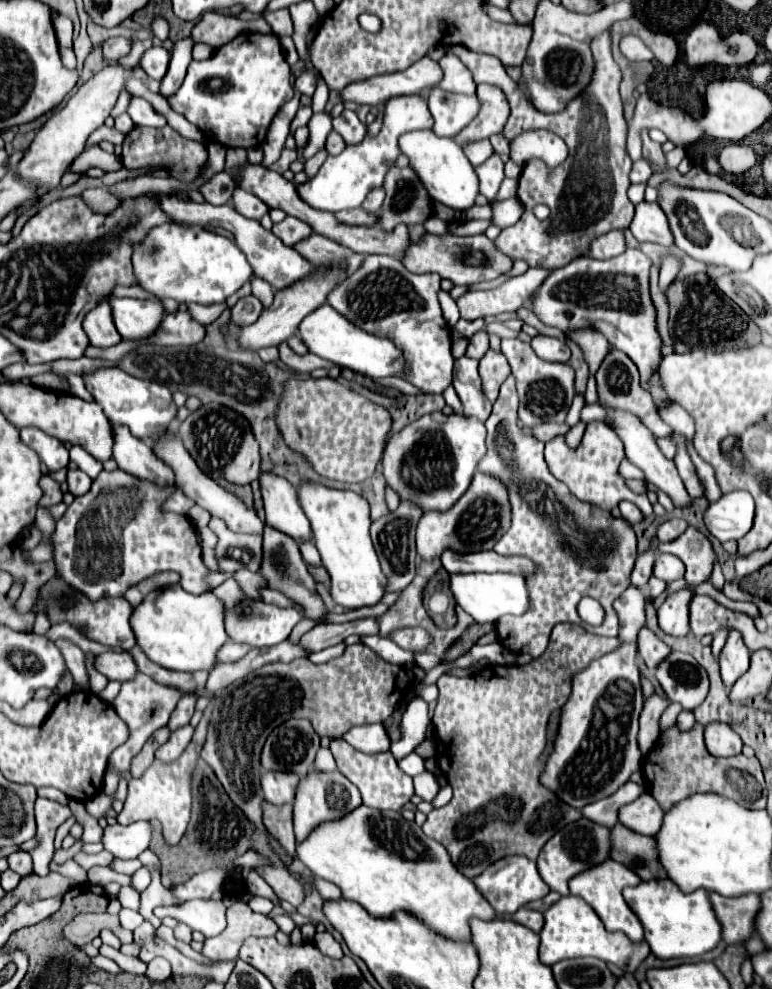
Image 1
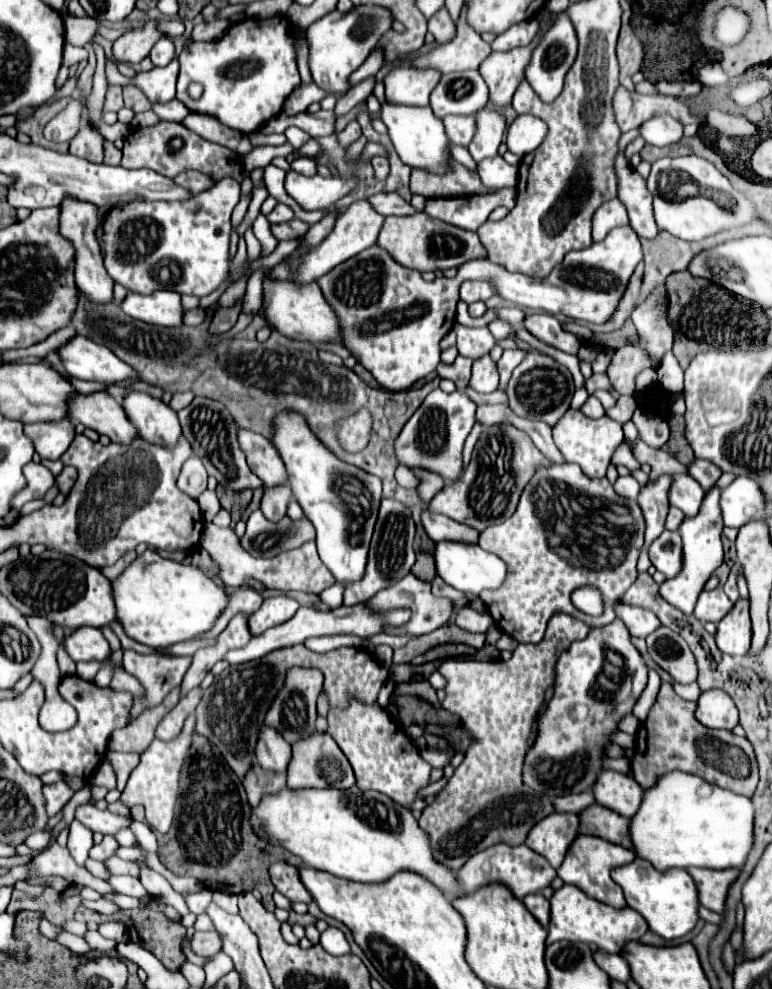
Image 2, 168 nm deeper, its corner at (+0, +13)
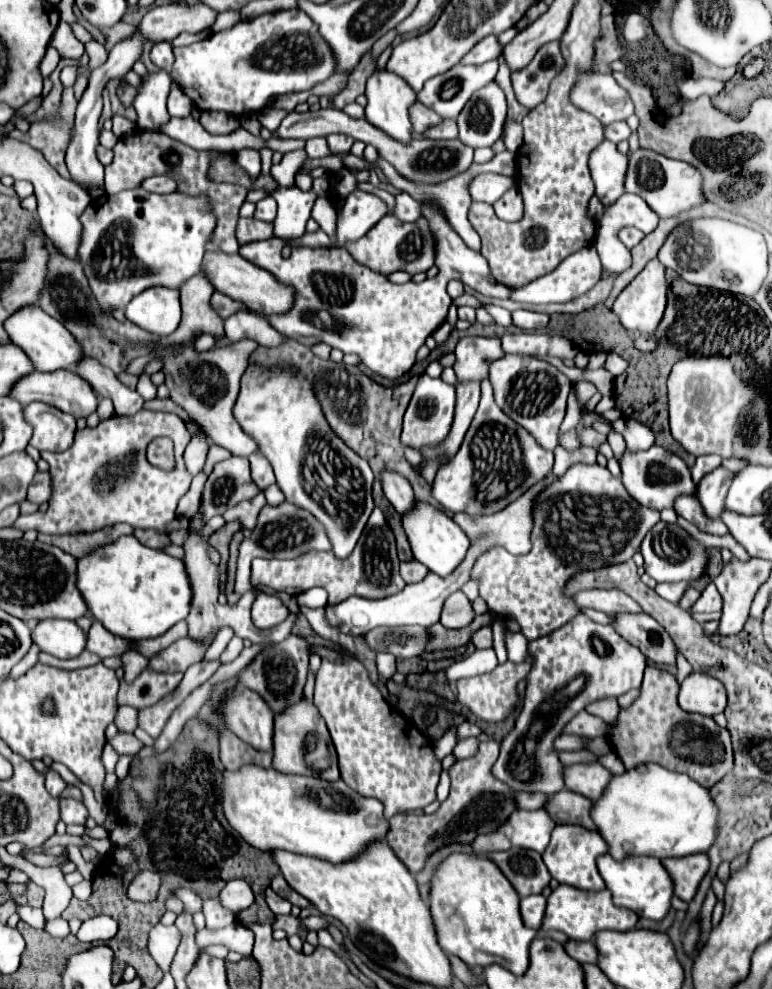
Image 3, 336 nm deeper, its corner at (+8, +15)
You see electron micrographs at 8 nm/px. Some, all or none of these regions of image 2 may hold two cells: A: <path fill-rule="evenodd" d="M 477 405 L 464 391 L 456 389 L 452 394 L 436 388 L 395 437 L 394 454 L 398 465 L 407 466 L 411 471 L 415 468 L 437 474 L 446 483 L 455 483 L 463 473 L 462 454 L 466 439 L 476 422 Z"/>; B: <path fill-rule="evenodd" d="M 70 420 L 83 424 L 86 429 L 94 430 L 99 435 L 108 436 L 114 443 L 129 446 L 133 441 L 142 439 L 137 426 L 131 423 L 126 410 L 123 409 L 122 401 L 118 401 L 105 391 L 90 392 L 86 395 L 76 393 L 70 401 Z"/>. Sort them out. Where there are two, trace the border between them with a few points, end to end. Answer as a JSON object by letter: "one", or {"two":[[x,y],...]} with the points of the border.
{"A":"one","B":"one"}

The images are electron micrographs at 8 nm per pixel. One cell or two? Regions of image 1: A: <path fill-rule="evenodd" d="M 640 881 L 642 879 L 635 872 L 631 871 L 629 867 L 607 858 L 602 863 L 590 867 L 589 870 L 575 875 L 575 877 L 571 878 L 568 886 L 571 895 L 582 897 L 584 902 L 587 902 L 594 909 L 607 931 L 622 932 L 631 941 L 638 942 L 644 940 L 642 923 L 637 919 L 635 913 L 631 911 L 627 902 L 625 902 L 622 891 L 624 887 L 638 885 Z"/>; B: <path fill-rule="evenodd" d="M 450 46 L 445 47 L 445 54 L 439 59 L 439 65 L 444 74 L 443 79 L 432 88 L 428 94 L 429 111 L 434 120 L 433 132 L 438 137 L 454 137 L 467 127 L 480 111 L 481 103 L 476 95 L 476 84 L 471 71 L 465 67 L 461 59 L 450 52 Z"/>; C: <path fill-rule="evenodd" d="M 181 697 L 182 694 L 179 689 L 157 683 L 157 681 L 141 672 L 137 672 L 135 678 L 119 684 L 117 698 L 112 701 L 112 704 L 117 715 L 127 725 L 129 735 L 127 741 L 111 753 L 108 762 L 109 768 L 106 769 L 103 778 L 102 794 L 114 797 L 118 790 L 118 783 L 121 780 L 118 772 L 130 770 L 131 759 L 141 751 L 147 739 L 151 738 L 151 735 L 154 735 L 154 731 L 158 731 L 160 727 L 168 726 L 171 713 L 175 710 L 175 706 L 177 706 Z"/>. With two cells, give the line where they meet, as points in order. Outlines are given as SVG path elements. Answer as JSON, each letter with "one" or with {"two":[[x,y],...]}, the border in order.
{"A":"one","B":{"two":[[436,87],[465,94],[475,94]]},"C":"one"}

